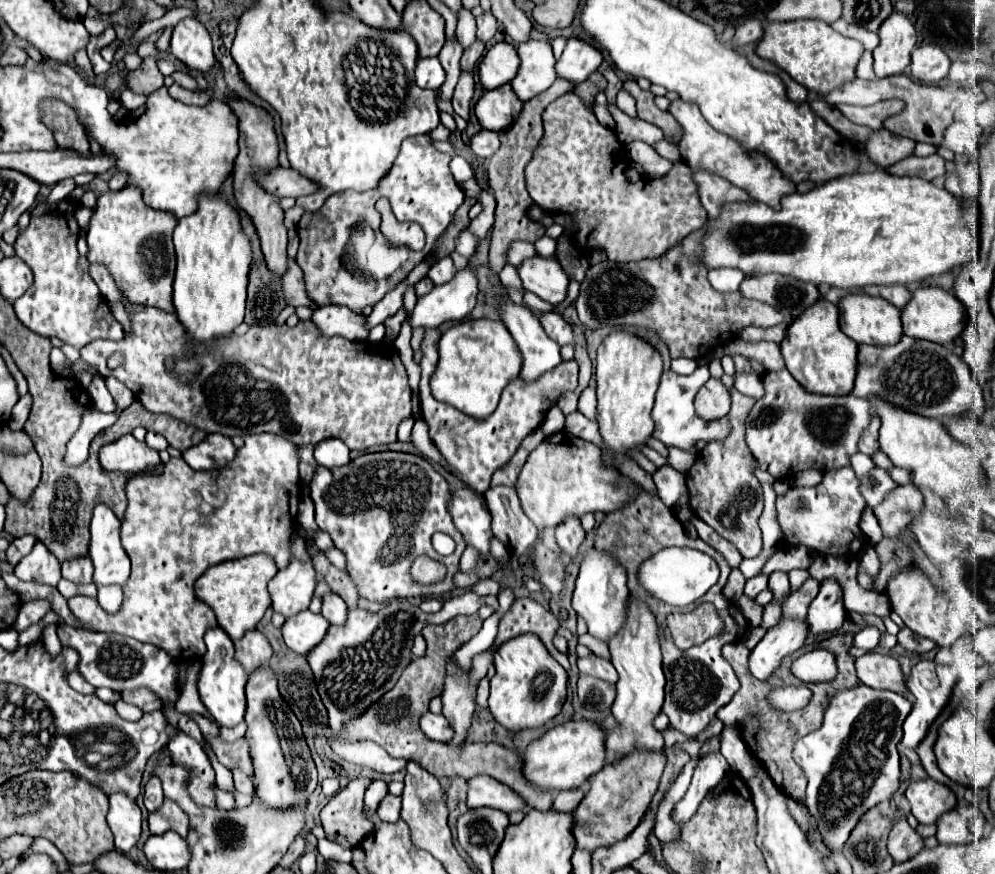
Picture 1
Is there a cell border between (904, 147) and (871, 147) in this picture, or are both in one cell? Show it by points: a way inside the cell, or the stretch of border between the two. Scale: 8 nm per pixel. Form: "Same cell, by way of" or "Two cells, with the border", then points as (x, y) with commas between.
Same cell, by way of (888, 149)

